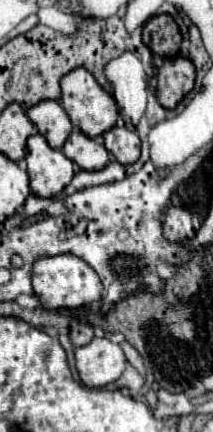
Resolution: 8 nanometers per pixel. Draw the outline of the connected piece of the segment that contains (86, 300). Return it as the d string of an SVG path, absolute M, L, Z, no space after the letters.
M72 254L48 256L34 262L32 284L34 284L34 294L40 298L46 310L82 308L82 306L90 306L102 296L102 282L98 274L86 262L82 262L78 256L72 256Z

